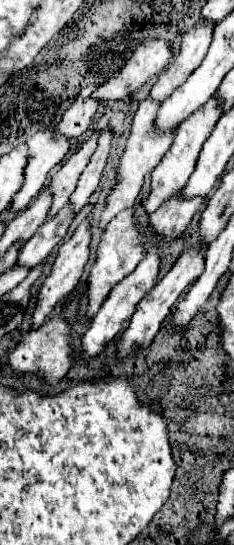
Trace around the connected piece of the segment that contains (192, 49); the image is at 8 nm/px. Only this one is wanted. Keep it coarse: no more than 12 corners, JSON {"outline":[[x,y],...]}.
{"outline":[[199,18],[183,34],[179,54],[159,74],[149,96],[171,96],[203,62],[213,24]]}

